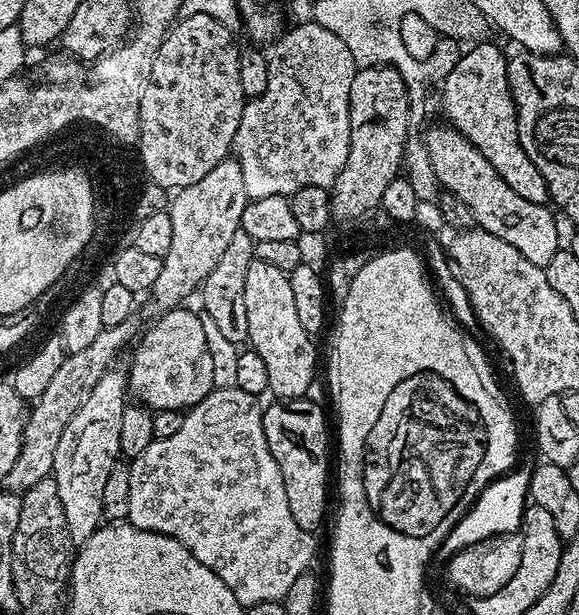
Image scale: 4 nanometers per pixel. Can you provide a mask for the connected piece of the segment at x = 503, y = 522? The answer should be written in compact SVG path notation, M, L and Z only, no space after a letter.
M528 464L521 467L519 465L517 472L499 477L480 493L468 512L457 521L455 527L447 534L437 549L435 555L439 561L441 559L443 563L448 562L454 554L497 534L513 533L520 530L522 515L528 502L529 477L533 473L533 468Z

